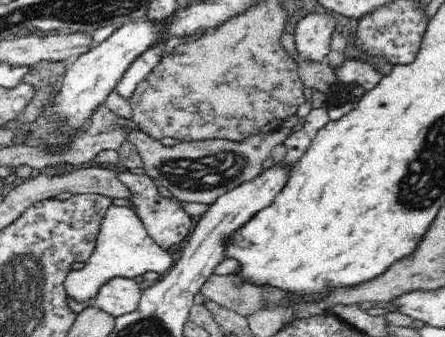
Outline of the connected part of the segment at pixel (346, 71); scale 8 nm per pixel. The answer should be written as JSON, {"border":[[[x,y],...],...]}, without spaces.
{"border":[[[347,57],[344,62],[336,68],[332,68],[334,74],[345,84],[349,82],[357,82],[369,91],[374,88],[382,78],[377,68],[373,67],[369,61],[355,59],[355,57]]]}

